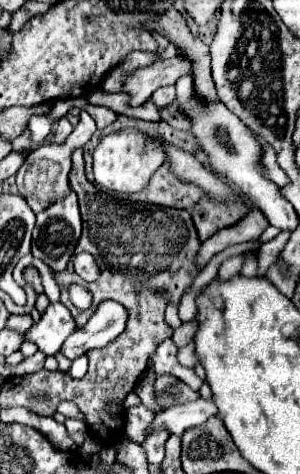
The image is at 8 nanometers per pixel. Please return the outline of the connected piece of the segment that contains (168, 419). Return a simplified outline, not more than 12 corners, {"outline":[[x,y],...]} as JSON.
{"outline":[[213,398],[171,406],[157,414],[151,432],[181,436],[217,416]]}

